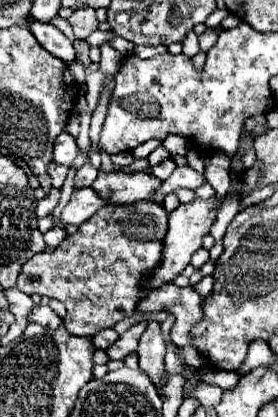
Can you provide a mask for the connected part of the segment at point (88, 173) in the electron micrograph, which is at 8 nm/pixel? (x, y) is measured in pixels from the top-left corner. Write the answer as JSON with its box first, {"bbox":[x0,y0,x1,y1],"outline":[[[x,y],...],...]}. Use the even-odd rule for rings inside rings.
{"bbox":[75,162,99,190],"outline":[[[89,162],[83,164],[83,166],[79,168],[77,176],[75,176],[75,188],[79,190],[79,188],[87,188],[87,186],[91,186],[93,180],[97,178],[97,174],[99,174],[99,170],[93,168]]]}

